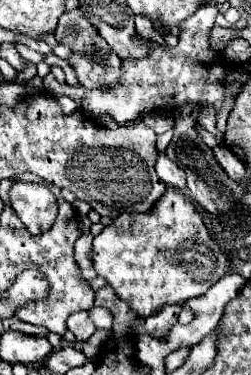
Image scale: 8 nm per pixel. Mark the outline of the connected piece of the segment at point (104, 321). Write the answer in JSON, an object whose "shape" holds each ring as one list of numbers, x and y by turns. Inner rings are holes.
{"shape":[[92,307,90,309,90,319,94,321,96,329,112,329,112,313,108,309]]}

